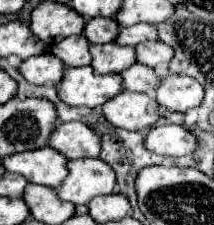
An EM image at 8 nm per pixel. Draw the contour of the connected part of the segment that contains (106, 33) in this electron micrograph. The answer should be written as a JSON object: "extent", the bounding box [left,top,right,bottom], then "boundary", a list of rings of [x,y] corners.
{"extent":[85,16,119,44],"boundary":[[[97,16],[95,20],[89,20],[89,26],[85,26],[85,36],[91,40],[91,44],[113,42],[117,34],[119,34],[119,22],[115,18],[107,20],[105,16]]]}

